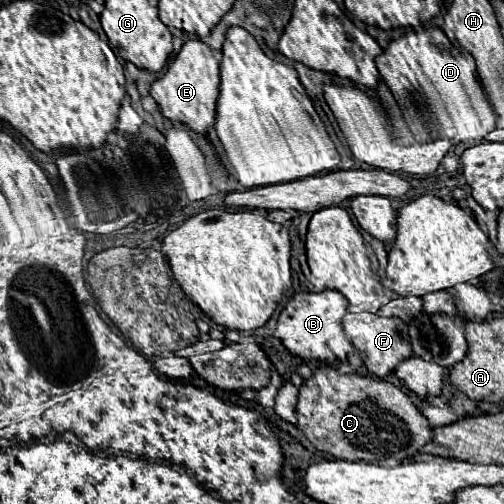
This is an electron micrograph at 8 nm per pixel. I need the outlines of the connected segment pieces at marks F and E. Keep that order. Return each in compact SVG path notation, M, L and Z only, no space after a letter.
M360 312L360 314L346 314L344 316L344 332L356 346L360 358L364 360L366 368L380 378L386 378L394 368L398 366L400 360L408 358L412 354L410 346L410 336L408 336L408 326L400 318L380 318L370 312Z
M188 40L168 66L166 74L150 86L150 96L158 102L160 112L168 120L182 122L196 134L206 134L206 130L214 126L218 88L220 88L218 60L214 58L212 50L200 40Z

